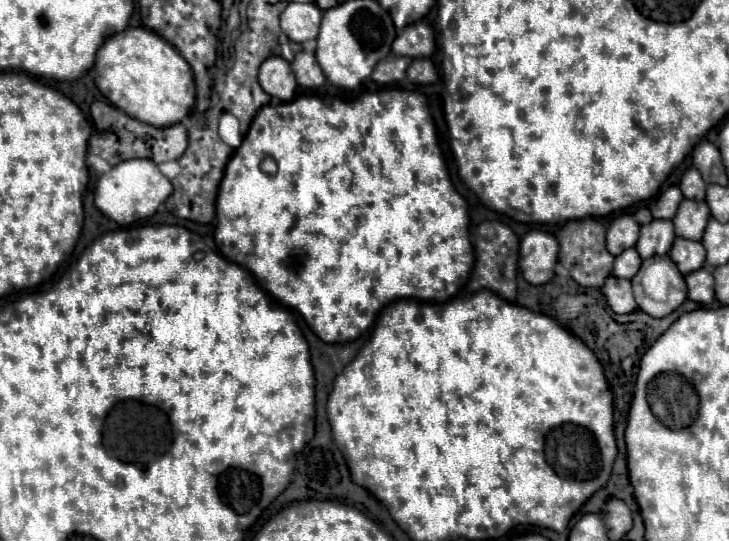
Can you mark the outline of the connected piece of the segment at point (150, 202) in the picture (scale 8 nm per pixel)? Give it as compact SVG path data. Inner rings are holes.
M124 160L110 174L100 176L94 192L96 208L118 224L132 224L150 218L158 206L172 194L170 180L160 172L154 160Z

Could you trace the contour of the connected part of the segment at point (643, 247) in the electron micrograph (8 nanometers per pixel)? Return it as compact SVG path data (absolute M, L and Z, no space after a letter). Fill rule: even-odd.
M652 220L650 224L642 226L636 250L644 260L652 256L664 256L670 252L674 238L676 234L672 220Z

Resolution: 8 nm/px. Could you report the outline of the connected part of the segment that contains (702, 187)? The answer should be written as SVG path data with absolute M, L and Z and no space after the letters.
M690 168L684 172L682 180L680 180L680 190L684 194L684 198L690 200L704 200L706 196L706 182L702 180L700 172L696 168Z

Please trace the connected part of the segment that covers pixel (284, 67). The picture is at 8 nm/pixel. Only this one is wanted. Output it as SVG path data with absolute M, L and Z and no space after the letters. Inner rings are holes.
M280 56L266 58L260 66L258 80L260 80L260 86L264 88L264 92L270 94L272 98L282 100L282 102L294 100L298 84L296 84L290 64L284 58L280 58Z

